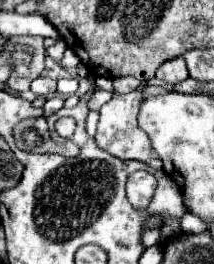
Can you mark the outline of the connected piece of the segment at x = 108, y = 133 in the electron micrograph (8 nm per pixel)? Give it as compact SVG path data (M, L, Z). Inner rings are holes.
M142 83L140 87L136 87L134 91L130 91L126 95L112 95L112 99L100 109L96 143L102 149L106 149L108 153L112 153L114 157L120 157L120 159L138 159L138 161L148 163L154 169L160 169L160 161L158 161L158 157L154 157L146 133L136 125L136 115L140 111L140 105L146 101L144 89L146 89L146 83Z

